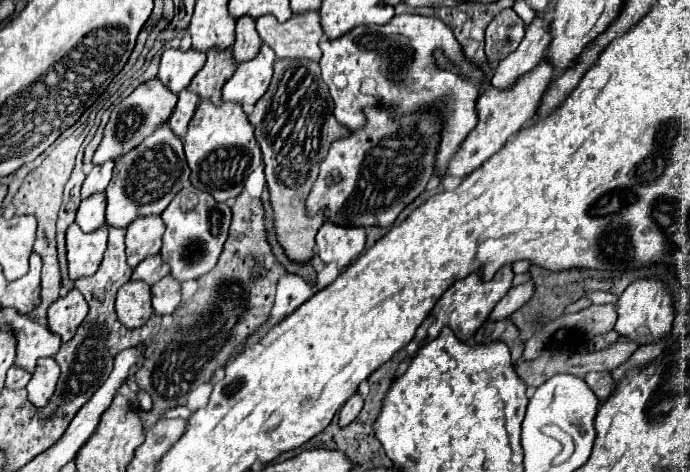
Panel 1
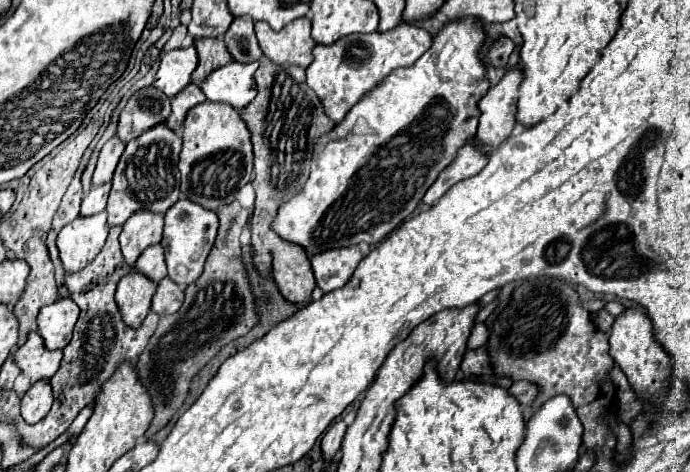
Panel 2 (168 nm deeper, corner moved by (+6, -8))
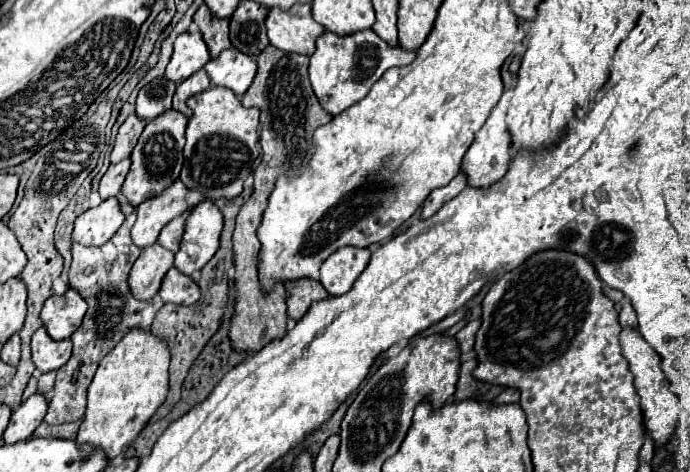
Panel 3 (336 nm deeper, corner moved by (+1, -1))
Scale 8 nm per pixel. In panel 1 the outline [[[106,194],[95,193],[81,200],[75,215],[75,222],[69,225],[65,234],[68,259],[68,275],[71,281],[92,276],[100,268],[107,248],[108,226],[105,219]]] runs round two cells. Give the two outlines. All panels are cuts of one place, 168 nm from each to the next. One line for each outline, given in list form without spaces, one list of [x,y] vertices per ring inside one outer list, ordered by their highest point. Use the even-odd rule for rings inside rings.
[[[95,193],[81,200],[75,215],[75,222],[84,233],[93,233],[98,229],[107,226],[105,219],[106,212],[106,194]]]
[[[76,222],[65,234],[68,275],[71,281],[92,276],[100,268],[107,248],[108,226],[93,233],[84,233]]]

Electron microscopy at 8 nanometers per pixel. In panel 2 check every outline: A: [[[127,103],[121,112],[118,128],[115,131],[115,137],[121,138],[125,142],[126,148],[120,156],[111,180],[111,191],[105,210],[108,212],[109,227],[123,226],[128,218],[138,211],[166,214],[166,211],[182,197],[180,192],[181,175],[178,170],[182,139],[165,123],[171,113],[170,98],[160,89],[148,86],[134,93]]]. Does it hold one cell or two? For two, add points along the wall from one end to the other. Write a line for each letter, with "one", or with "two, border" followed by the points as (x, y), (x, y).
A: two, border (164, 122), (158, 122), (148, 130), (132, 138), (126, 144)

